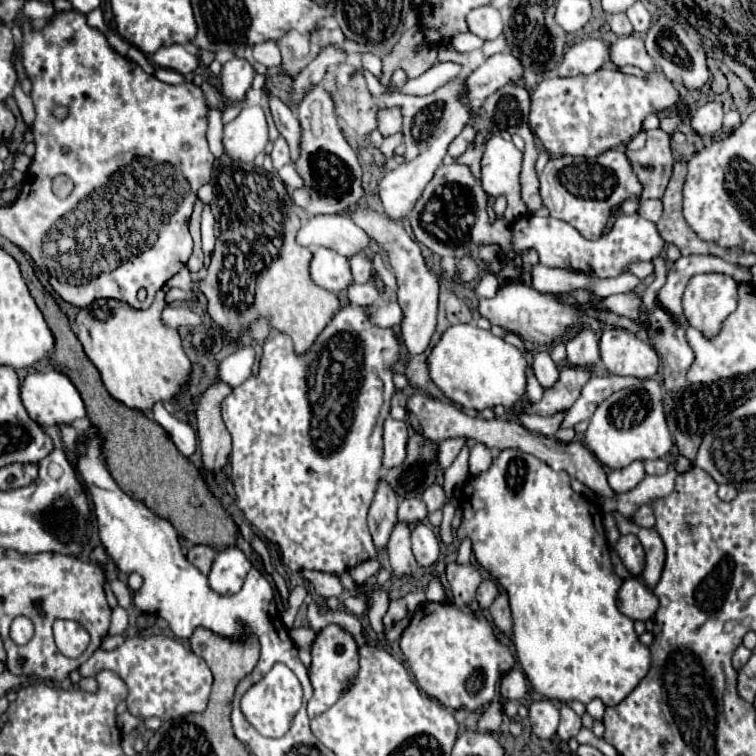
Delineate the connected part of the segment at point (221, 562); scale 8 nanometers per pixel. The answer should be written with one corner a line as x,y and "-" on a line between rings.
238,547
218,551
208,575
212,591
216,591
218,595
236,595
242,589
250,567
250,561

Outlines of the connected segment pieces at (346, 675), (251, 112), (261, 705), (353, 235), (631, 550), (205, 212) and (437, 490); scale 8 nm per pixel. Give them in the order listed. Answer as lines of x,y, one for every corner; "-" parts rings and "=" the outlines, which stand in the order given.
332,623
316,635
316,641
312,643
312,665
308,669
310,681
314,685
314,695
308,701
308,717
310,719
324,713
328,707
332,707
338,701
340,691
356,675
356,665
358,665
358,647
356,647
354,637
346,629
=
244,107
240,115
224,125
224,153
240,163
252,163
268,143
268,125
260,107
=
274,665
260,683
252,685
246,695
242,697
242,713
248,719
248,723
264,737
280,737
288,731
288,725
298,711
298,704
303,701
302,687
298,686
296,675
284,667
284,665
=
316,215
302,221
296,241
304,247
328,247
350,257
368,245
368,235
348,217
=
622,535
616,545
614,545
616,553
620,555
622,563
626,565
626,569
632,575
640,575
644,569
644,549
638,541
636,535
=
204,205
202,209
202,251
212,251
214,249
214,215
210,211
210,205
=
430,485
426,491
424,491
424,501
426,501
426,505
428,505
428,511
432,513
432,511
436,511
436,509
440,509
442,505
444,505
444,491
442,491
442,485

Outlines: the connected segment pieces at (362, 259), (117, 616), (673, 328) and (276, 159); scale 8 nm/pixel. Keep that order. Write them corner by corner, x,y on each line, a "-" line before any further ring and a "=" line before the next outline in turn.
364,253
352,255
350,257
350,267
352,267
354,281
356,283
366,283
370,279
370,273
372,273
372,259
=
114,607
112,609
112,621
110,621
110,629
108,633
102,637
102,641
106,641
110,635
122,635
128,627
128,615
122,607
=
656,305
644,319
650,345
662,359
664,365
664,387
682,389
686,385
684,373
694,361
694,353
686,343
686,327
678,323
666,309
=
278,137
278,139
274,141
272,163
274,163
276,169
280,169
280,167
286,165
286,163
292,163
292,159
290,159
290,147
288,147
288,143
286,143
284,137

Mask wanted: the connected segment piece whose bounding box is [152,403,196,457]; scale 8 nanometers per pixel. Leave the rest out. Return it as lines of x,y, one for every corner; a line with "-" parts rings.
156,403
154,409
152,409
152,419
162,425
166,429
166,433
172,437
174,445
180,449
182,455
190,457
196,449
196,435
192,431
192,427
188,423
182,423
178,421
176,417
172,417
162,403

